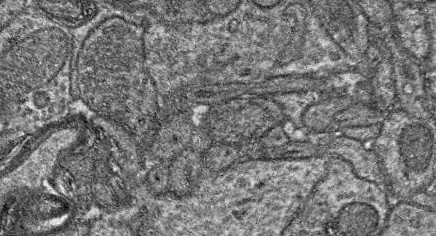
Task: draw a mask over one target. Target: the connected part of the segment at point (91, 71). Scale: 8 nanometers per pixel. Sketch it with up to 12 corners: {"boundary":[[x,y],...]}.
{"boundary":[[100,23],[80,50],[79,96],[147,149],[161,100],[143,27]]}

